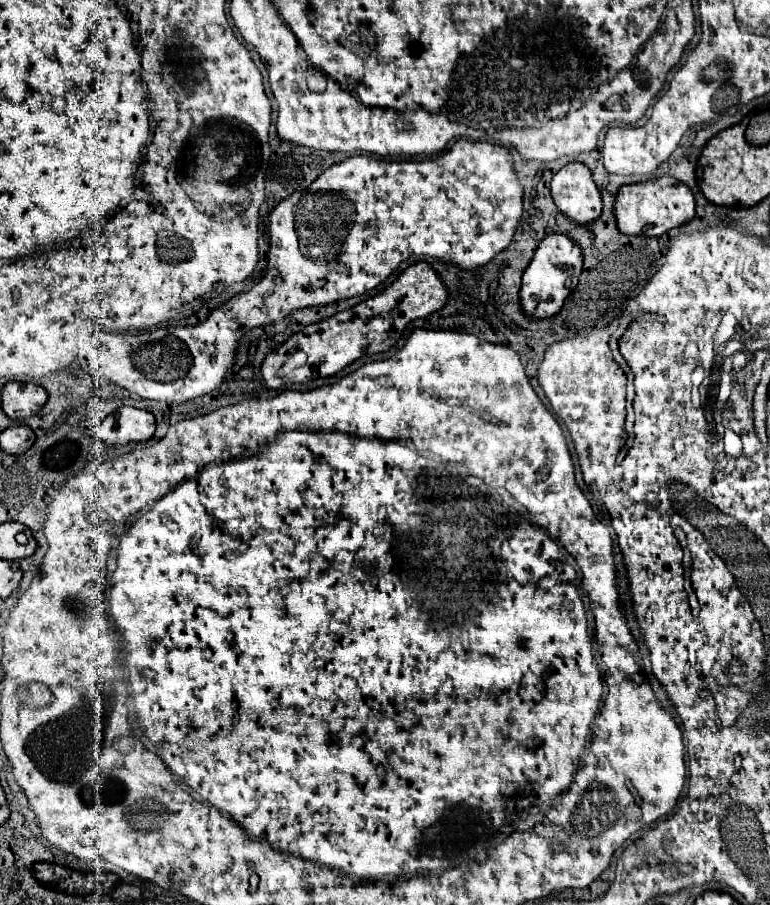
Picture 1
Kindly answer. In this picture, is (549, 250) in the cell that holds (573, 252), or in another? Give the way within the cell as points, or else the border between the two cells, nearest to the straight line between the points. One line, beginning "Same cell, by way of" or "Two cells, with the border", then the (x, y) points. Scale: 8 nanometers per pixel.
Same cell, by way of (572, 256)

